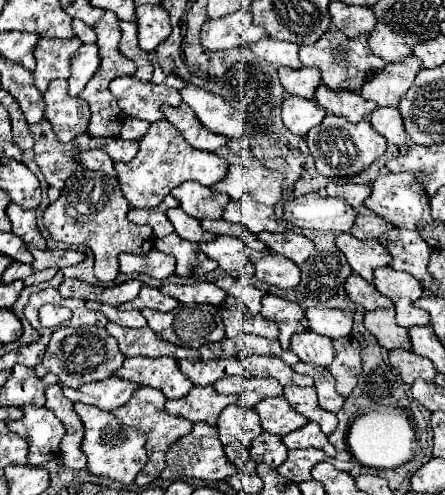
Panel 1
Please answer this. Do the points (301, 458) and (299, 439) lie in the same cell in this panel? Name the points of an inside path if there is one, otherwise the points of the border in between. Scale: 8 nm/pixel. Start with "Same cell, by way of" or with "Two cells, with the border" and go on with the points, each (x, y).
Two cells, with the border (288, 450), (306, 448), (321, 449), (321, 451), (324, 451), (329, 457), (335, 458)

